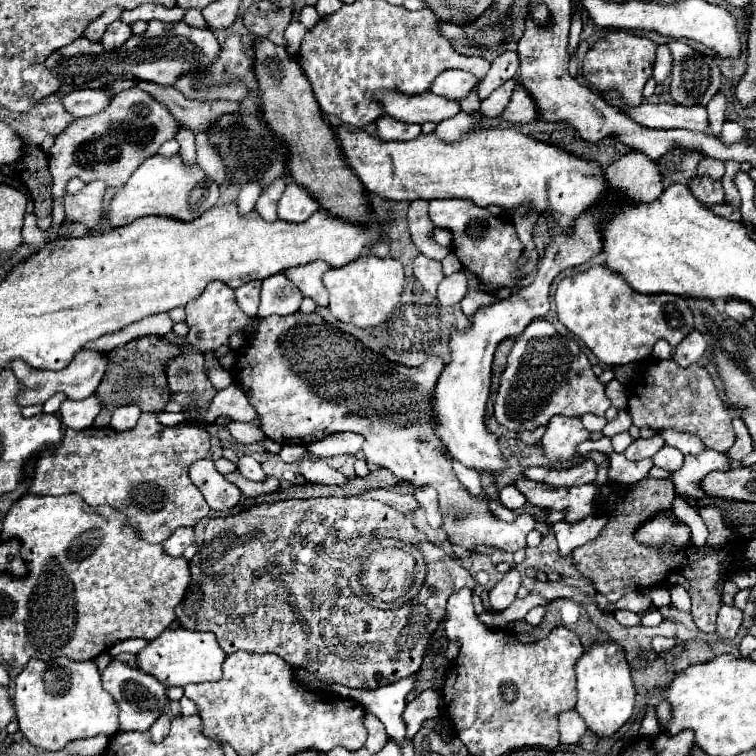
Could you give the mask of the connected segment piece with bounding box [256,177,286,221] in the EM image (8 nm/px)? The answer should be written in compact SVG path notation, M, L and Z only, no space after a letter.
M278 177L278 179L272 181L272 185L268 185L262 191L262 195L260 195L258 203L256 203L256 209L262 215L262 219L266 219L266 221L278 219L276 209L278 209L278 199L282 197L284 187L286 187L286 177Z

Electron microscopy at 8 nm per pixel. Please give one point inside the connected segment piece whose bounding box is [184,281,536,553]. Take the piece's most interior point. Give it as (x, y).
(306, 379)

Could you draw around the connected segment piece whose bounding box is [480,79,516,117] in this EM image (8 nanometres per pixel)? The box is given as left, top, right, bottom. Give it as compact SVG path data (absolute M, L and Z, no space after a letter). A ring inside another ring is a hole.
M514 79L506 81L506 83L500 85L488 99L482 101L480 111L482 111L486 117L500 117L502 111L506 109L506 103L510 101L514 89L516 89L516 81L514 81Z

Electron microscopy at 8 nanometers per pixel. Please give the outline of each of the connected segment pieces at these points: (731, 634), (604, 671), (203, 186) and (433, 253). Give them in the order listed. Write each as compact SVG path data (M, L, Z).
M722 603L720 611L718 611L718 619L716 619L716 635L720 639L734 639L738 633L738 627L742 623L742 611Z
M594 641L588 651L576 661L576 677L578 677L578 703L576 711L586 721L588 729L600 737L608 737L616 733L634 711L634 681L630 675L630 663L626 659L624 649L618 641L600 643Z
M180 153L172 157L152 155L132 173L128 183L114 195L108 207L108 219L114 227L128 225L148 215L166 215L190 221L208 211L210 207L214 207L216 201L218 201L218 185L212 179L208 179L196 163L186 165Z
M418 199L418 201L412 201L410 203L410 209L408 209L408 227L410 227L410 235L412 235L414 245L426 257L432 257L436 261L442 261L450 253L450 249L440 247L432 239L434 223L428 217L428 201L420 201Z

